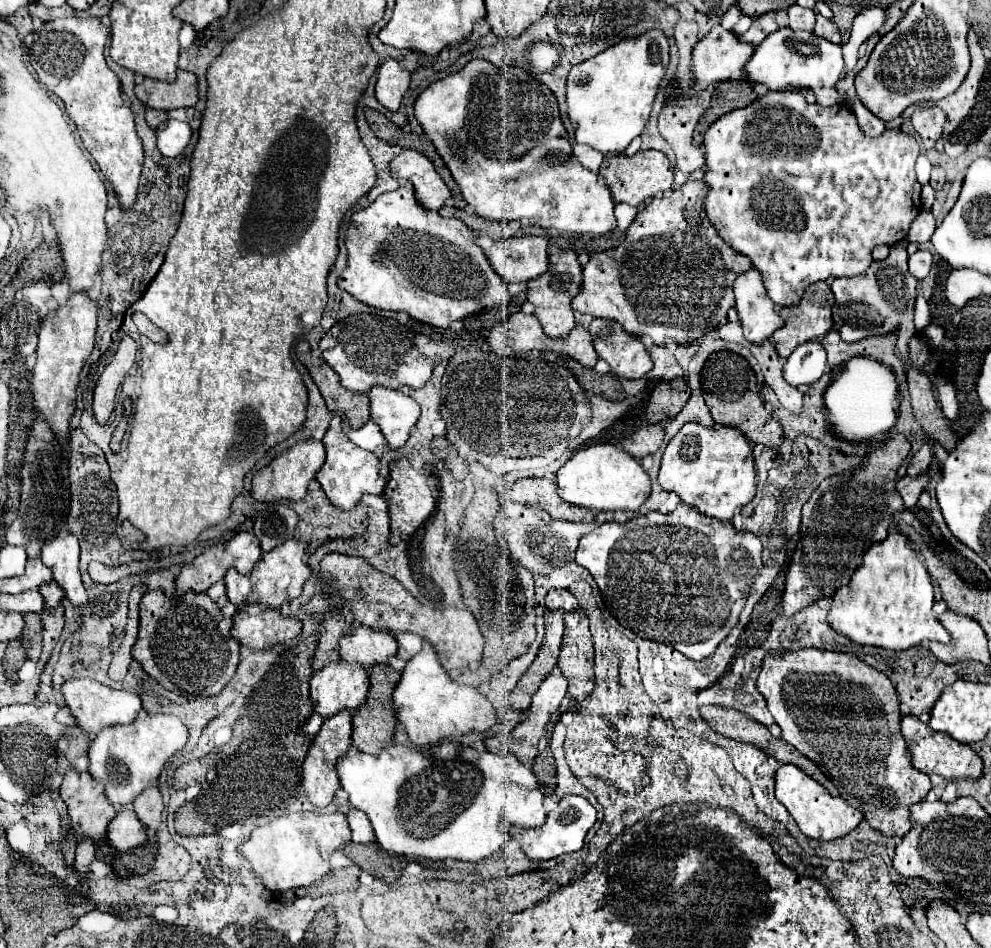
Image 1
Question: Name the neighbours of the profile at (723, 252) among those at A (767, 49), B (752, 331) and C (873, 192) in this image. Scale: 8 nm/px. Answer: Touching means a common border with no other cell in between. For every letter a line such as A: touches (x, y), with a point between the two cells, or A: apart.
A: apart
B: touches (733, 283)
C: touches (717, 231)

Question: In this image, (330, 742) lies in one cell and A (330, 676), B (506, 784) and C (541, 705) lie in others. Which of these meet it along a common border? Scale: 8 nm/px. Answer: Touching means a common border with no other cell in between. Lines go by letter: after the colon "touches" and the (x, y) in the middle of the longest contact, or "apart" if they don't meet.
A: touches (338, 712)
B: touches (336, 770)
C: apart

